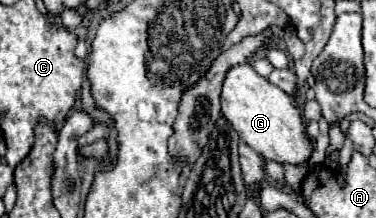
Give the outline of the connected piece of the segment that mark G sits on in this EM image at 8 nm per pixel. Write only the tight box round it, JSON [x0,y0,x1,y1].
[221,64,313,164]

